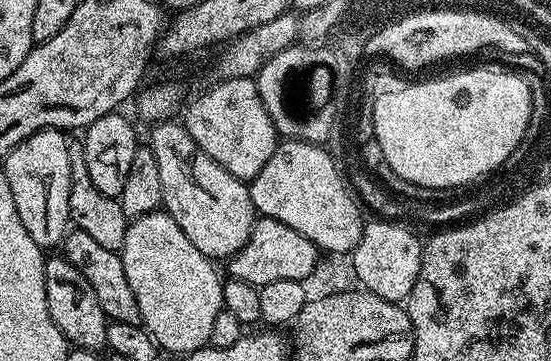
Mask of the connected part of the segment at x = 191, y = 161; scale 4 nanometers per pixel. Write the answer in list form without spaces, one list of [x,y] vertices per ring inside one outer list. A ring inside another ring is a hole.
[[[167,120],[153,125],[151,130],[148,146],[154,158],[158,160],[158,177],[162,179],[162,196],[164,197],[163,209],[178,224],[178,228],[186,232],[190,244],[194,244],[198,252],[202,252],[213,260],[231,258],[243,248],[246,240],[250,240],[250,232],[258,217],[248,191],[249,183],[230,176],[226,168],[210,160],[210,156],[206,156],[194,144],[193,138],[181,123]]]

